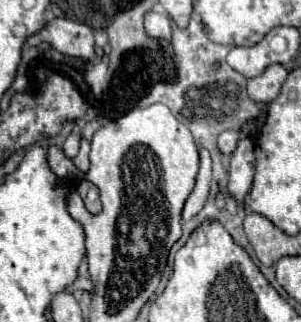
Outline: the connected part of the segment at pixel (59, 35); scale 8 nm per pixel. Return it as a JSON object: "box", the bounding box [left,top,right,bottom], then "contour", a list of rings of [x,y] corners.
{"box":[26,18,94,60],"contour":[[[52,18],[40,32],[28,36],[26,42],[32,46],[48,42],[66,56],[76,56],[82,60],[94,58],[92,28],[86,24],[78,24],[76,20],[70,18]]]}

